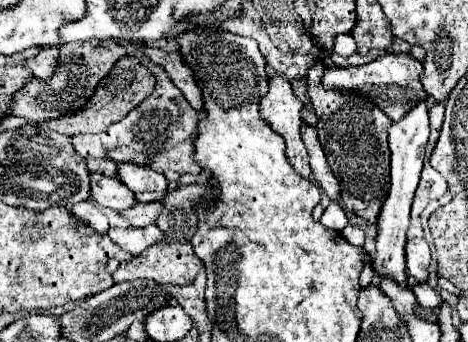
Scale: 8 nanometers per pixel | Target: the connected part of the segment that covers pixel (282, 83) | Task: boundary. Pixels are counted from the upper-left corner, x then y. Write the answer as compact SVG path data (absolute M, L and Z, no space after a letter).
M272 76L268 94L260 100L260 114L264 120L284 136L286 156L292 162L292 168L302 176L310 178L308 152L300 138L302 130L302 102L294 96L290 82L284 76Z

